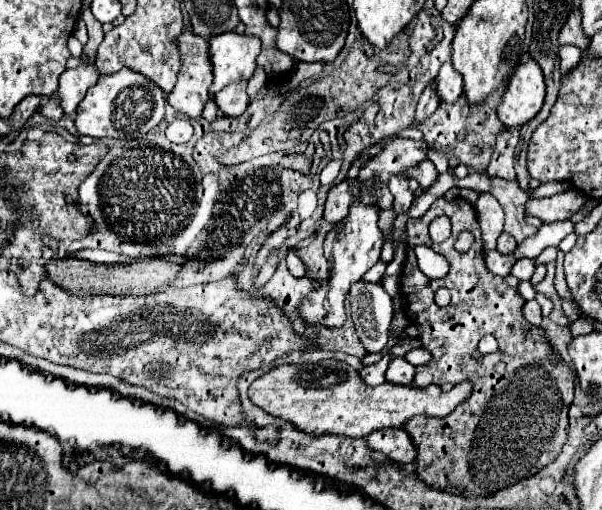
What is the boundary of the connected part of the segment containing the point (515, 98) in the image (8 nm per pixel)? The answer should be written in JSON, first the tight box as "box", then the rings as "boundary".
{"box":[497,60,545,126],"boundary":[[[527,60],[525,64],[517,66],[517,70],[513,72],[509,86],[501,98],[501,106],[497,106],[497,114],[501,116],[501,122],[505,126],[523,126],[525,122],[529,122],[531,118],[535,118],[535,114],[541,110],[543,100],[545,100],[545,78],[543,78],[543,70],[535,60]]]}

